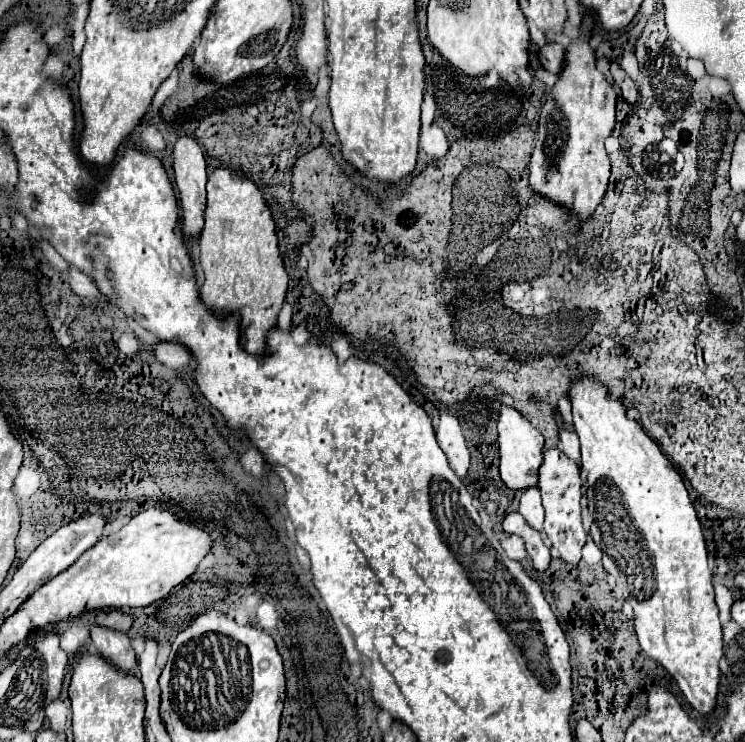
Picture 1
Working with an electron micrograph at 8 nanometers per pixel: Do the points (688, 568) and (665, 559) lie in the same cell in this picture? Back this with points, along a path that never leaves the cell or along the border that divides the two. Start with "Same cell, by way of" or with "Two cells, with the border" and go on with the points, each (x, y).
Same cell, by way of (689, 566), (680, 553)

